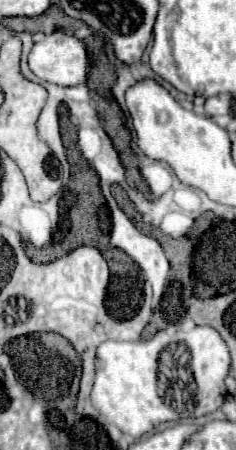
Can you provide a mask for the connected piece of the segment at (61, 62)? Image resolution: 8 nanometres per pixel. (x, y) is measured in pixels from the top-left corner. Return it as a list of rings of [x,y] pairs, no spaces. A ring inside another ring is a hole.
[[[54,31],[36,41],[28,65],[40,79],[62,87],[82,85],[88,81],[90,73],[90,59],[84,41],[62,31]]]

